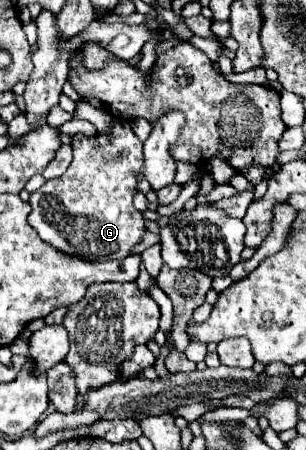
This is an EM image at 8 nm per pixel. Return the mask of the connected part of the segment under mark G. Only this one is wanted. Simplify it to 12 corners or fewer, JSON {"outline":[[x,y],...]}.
{"outline":[[72,135],[72,163],[30,195],[42,241],[124,259],[144,235],[132,205],[142,141]]}

